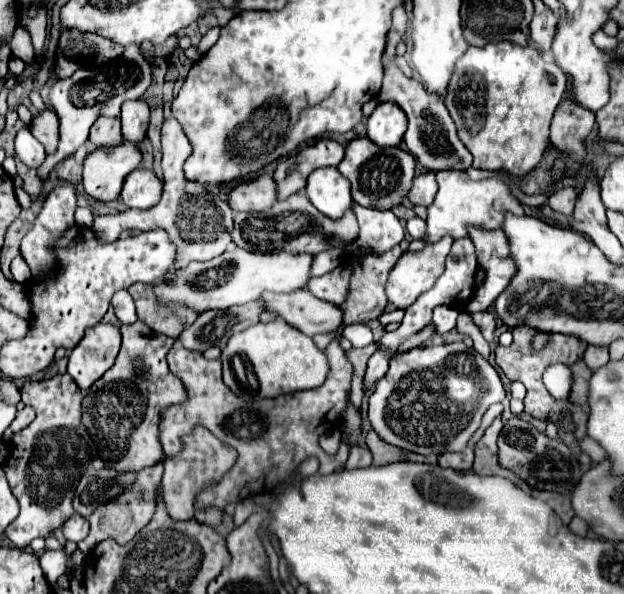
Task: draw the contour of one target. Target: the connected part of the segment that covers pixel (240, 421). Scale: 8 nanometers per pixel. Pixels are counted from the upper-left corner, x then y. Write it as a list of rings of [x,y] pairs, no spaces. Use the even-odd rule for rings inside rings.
[[[337,339],[327,345],[325,355],[331,361],[331,373],[321,387],[311,391],[299,391],[295,395],[281,395],[277,399],[245,403],[235,393],[231,393],[227,385],[223,385],[219,359],[205,359],[201,353],[187,353],[187,349],[183,349],[179,341],[175,341],[167,355],[167,361],[171,373],[183,381],[187,389],[187,401],[179,405],[169,405],[161,415],[159,441],[163,453],[175,455],[181,447],[181,437],[187,435],[195,425],[207,427],[217,439],[231,445],[239,453],[231,471],[227,471],[225,477],[217,481],[217,485],[203,487],[199,491],[195,499],[197,511],[209,507],[217,507],[223,511],[229,503],[241,501],[255,489],[273,487],[277,481],[283,481],[283,477],[293,473],[301,465],[301,461],[311,455],[319,460],[318,472],[321,474],[331,474],[345,467],[350,445],[341,444],[337,453],[329,457],[319,447],[319,437],[333,431],[341,423],[341,415],[347,409],[347,395],[351,391],[353,365]],[[293,409],[295,413],[289,413]]]

